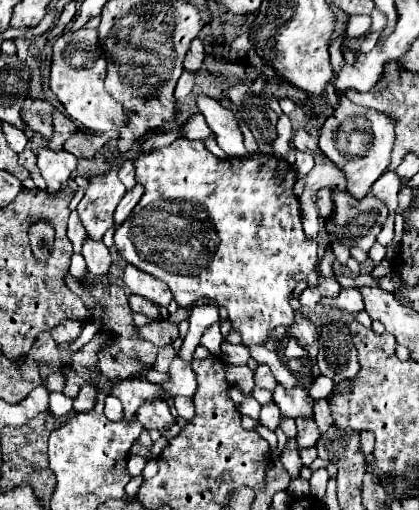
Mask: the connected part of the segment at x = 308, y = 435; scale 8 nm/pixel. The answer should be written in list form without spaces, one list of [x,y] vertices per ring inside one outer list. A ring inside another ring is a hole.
[[[295,419],[297,421],[297,447],[305,449],[305,447],[313,447],[319,439],[319,431],[313,419]]]

